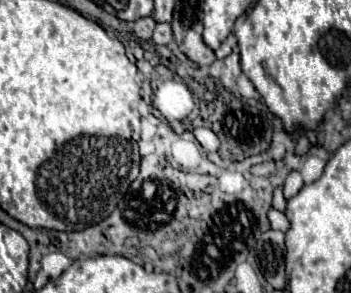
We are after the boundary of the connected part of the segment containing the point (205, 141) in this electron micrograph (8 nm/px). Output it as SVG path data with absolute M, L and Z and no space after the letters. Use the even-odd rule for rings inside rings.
M198 127L194 129L194 137L200 141L200 145L210 153L210 151L218 151L220 147L220 141L216 137L216 133L212 129L206 129L206 127Z

